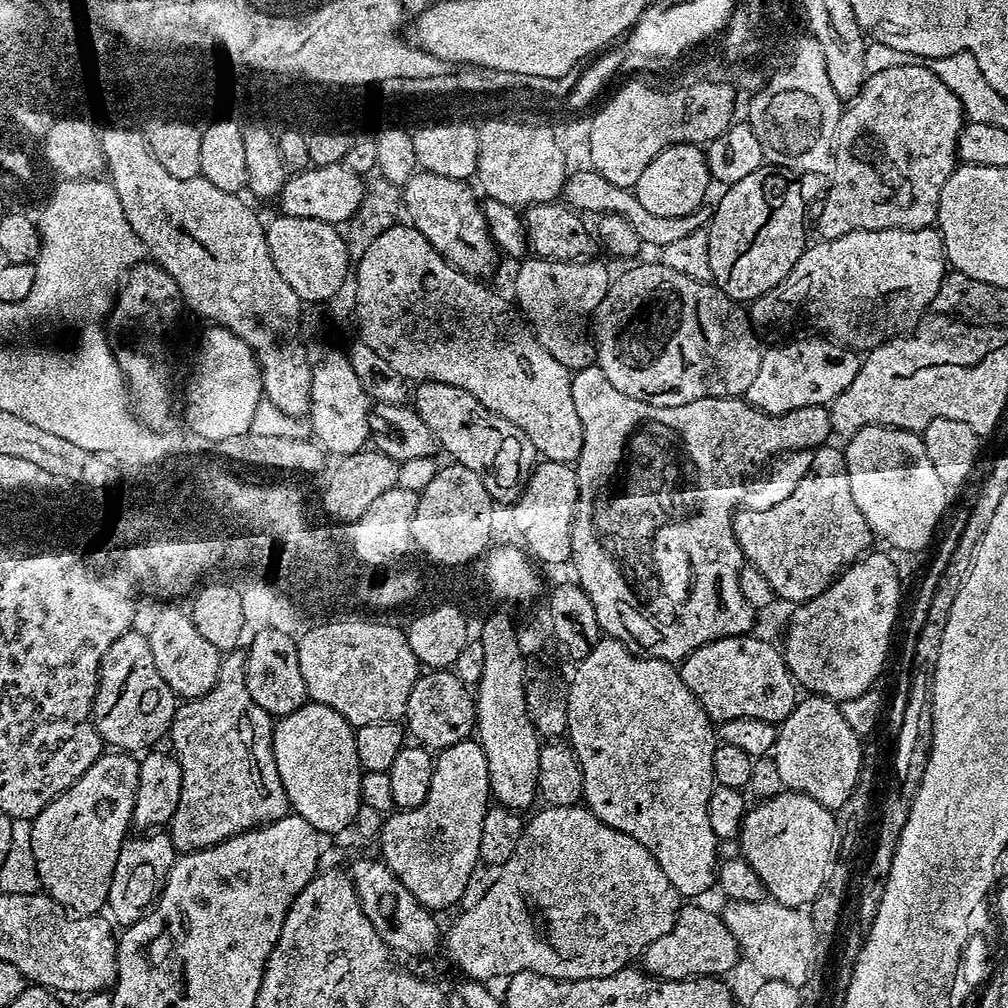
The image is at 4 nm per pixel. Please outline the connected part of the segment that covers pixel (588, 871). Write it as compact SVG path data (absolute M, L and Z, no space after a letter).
M571 804L570 806L544 806L541 807L541 812L533 818L532 821L528 820L523 825L523 832L521 834L521 840L518 842L517 849L510 855L509 860L499 869L495 874L496 881L485 890L480 896L480 901L477 904L472 904L456 921L452 924L452 929L447 929L446 932L446 948L448 944L448 956L456 963L456 968L467 979L477 980L479 982L492 982L495 976L501 976L501 978L507 978L518 974L519 972L537 972L543 976L549 976L555 980L585 980L586 978L606 978L607 976L614 976L616 973L621 972L622 969L629 967L630 962L635 958L643 957L644 952L650 946L650 942L654 942L657 938L662 938L662 934L666 934L666 930L670 930L670 926L674 926L676 921L676 914L682 907L682 897L680 893L674 890L674 886L670 886L670 878L666 878L666 874L662 874L662 870L658 866L658 862L654 858L654 854L650 854L650 850L646 850L646 846L642 846L642 842L638 842L634 838L630 838L630 834L622 834L618 830L614 830L610 826L606 826L603 822L596 817L593 812L587 806L581 806L580 804Z

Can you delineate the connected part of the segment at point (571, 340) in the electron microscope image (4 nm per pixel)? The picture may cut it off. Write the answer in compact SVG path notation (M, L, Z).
M528 258L516 272L515 303L522 313L536 340L553 358L558 358L562 366L570 370L585 368L594 363L594 340L590 335L590 325L596 315L596 308L602 298L608 293L610 275L604 264L599 264L599 259L585 258L582 260L542 260Z

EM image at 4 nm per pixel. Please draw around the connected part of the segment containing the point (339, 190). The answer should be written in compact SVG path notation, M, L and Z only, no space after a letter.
M343 162L309 166L285 179L284 188L278 194L279 211L285 216L314 218L340 226L351 219L358 210L363 200L365 185L361 173L351 172Z

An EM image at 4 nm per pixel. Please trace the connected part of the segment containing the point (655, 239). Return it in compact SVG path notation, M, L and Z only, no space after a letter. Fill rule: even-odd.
M591 170L576 172L573 176L571 173L565 179L562 200L569 208L580 214L613 212L626 218L626 222L630 222L630 226L634 226L634 234L638 234L641 245L653 244L653 249L656 250L670 246L670 242L681 239L685 234L694 234L694 230L705 227L712 218L712 208L708 206L695 208L690 214L682 214L674 218L663 214L650 214L650 210L646 210L642 206L642 202L638 202L635 191L614 186L610 182L606 182L606 178L602 178Z

